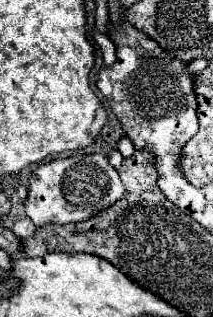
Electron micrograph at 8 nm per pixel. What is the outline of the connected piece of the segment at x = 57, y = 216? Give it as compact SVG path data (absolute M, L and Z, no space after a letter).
M76 154L70 158L50 160L38 166L30 176L28 198L24 202L26 216L36 224L70 224L92 218L94 214L106 210L124 194L124 186L118 172L108 164L102 154Z

